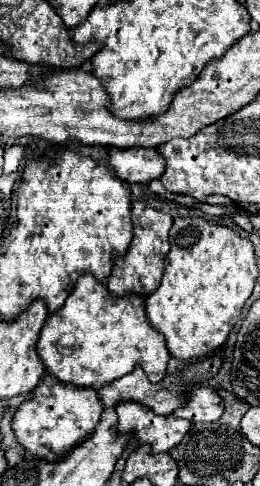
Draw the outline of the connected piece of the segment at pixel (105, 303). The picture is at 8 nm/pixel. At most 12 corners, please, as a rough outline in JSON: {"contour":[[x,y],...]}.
{"contour":[[80,276],[36,352],[52,378],[106,386],[170,360],[138,296]]}

